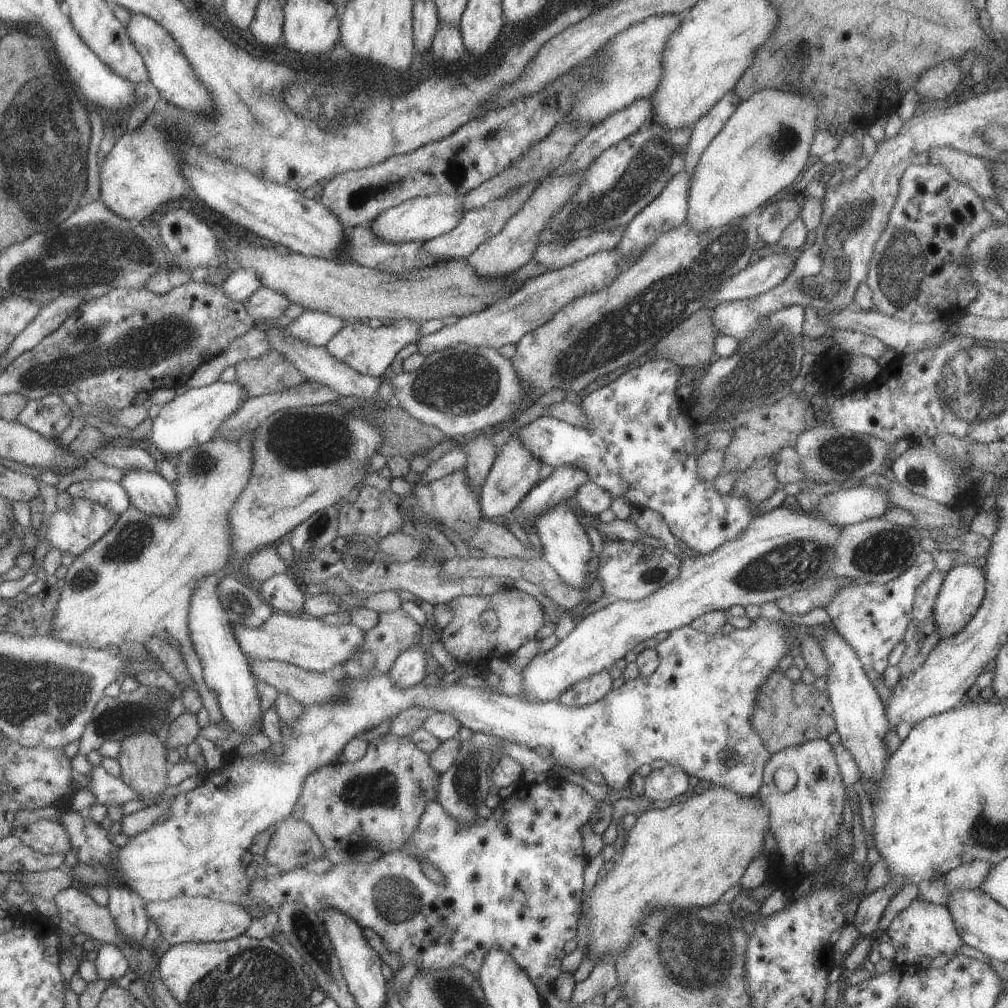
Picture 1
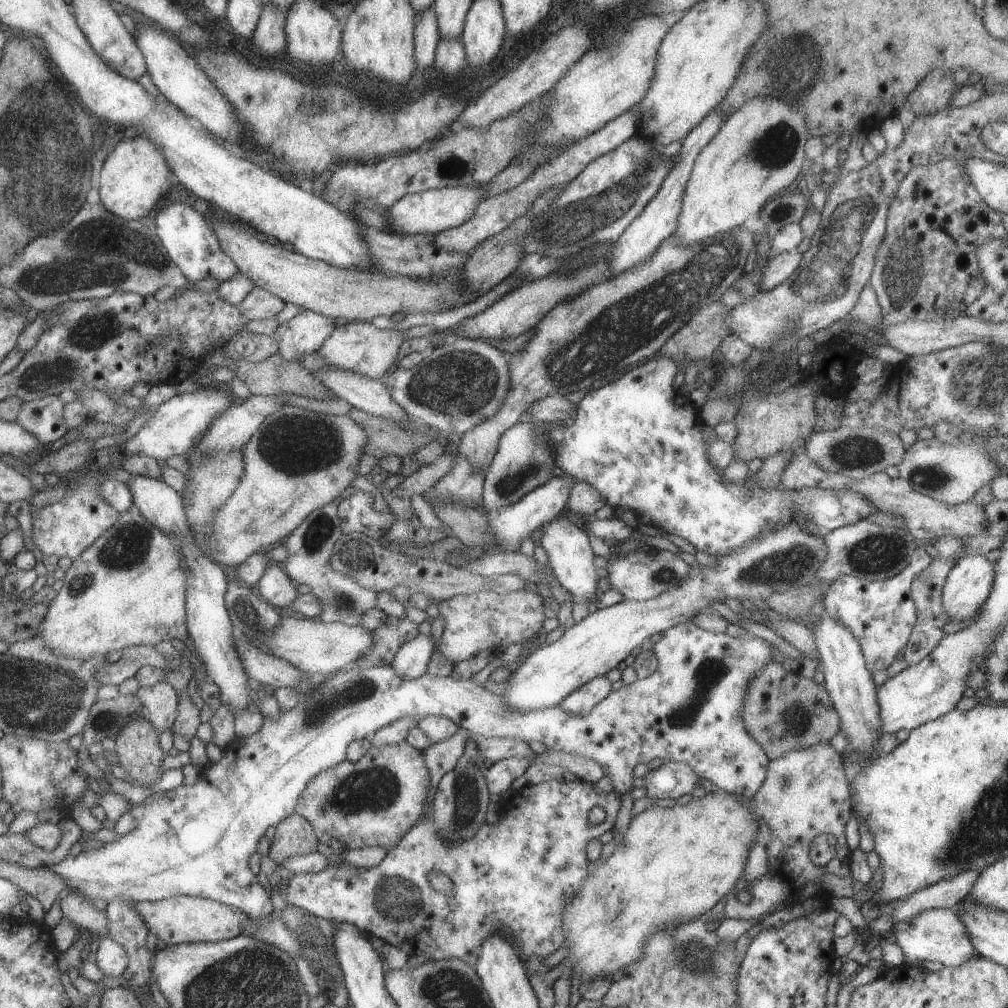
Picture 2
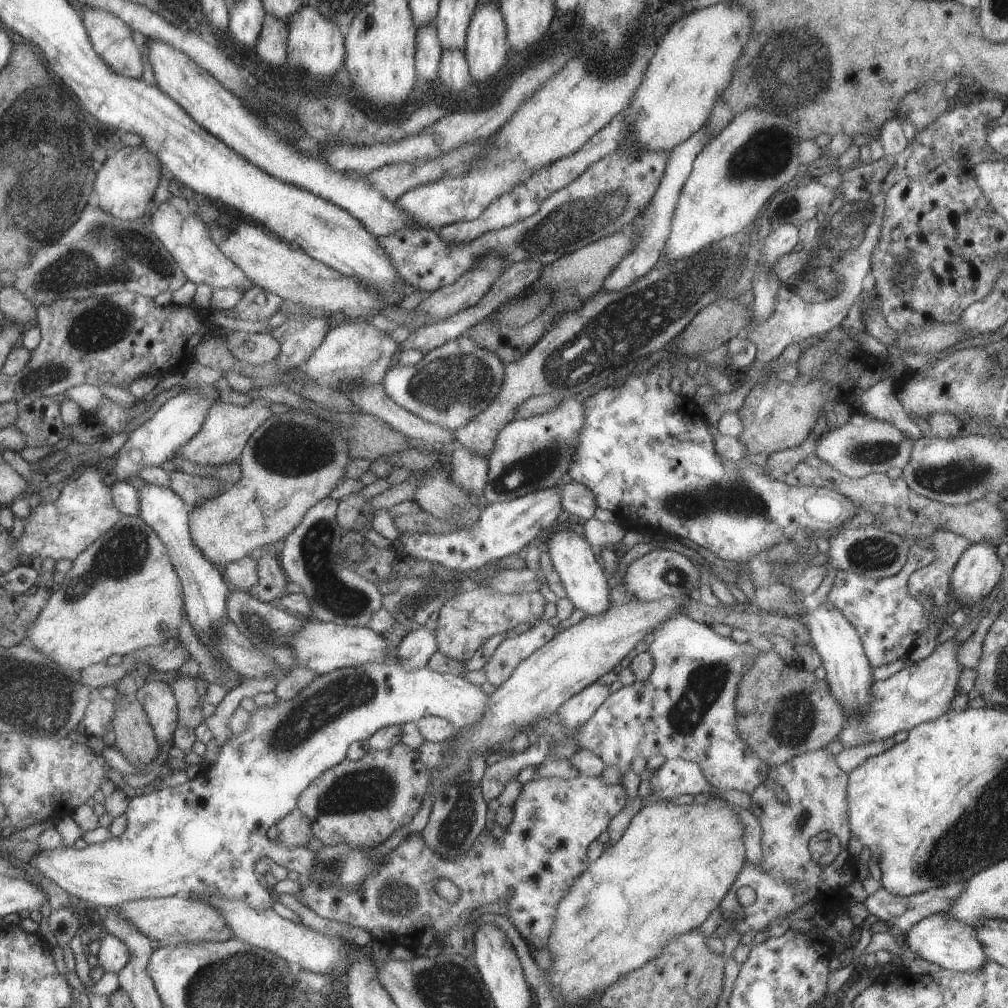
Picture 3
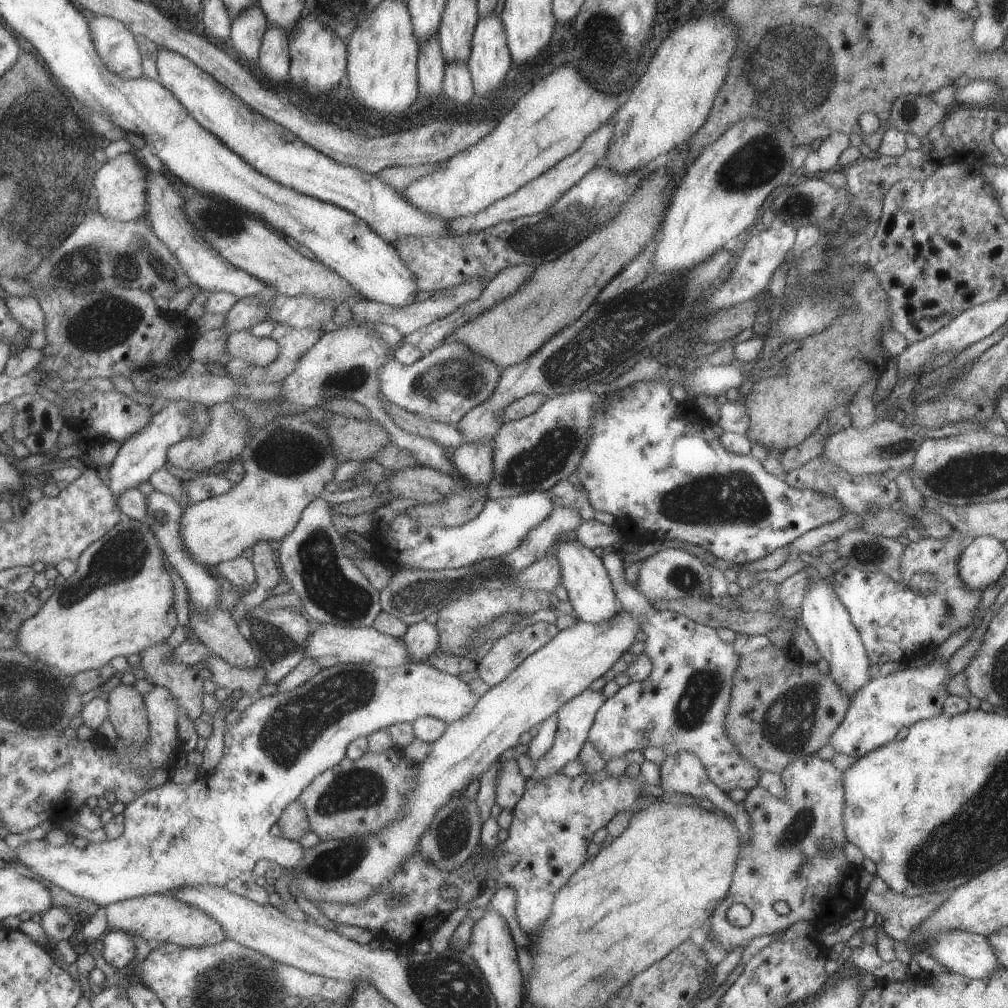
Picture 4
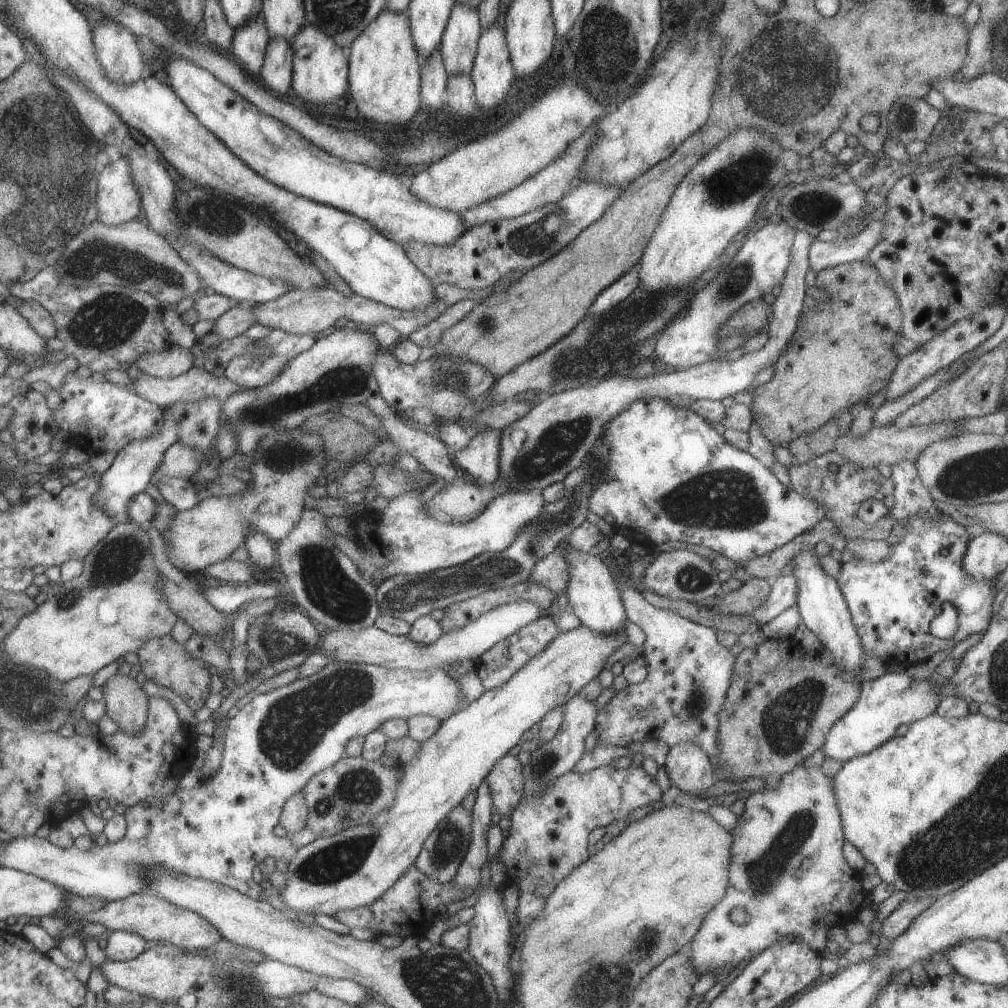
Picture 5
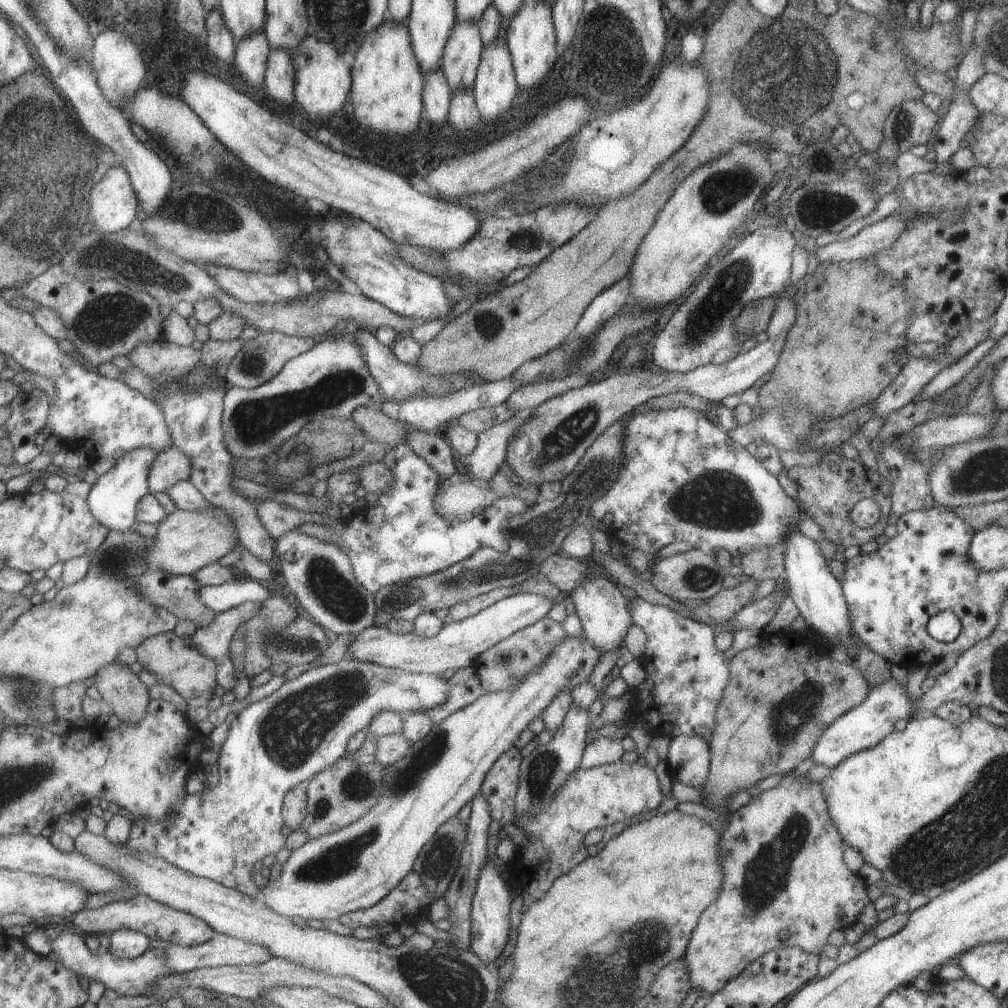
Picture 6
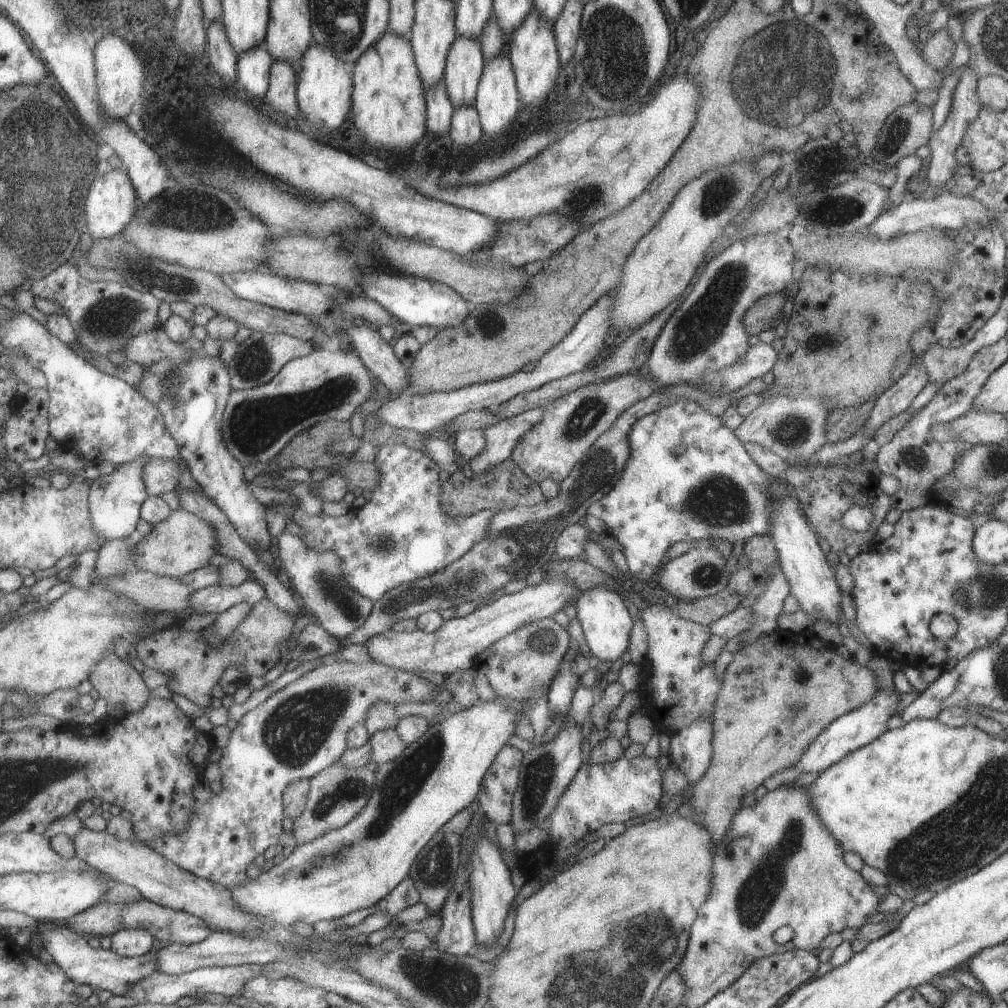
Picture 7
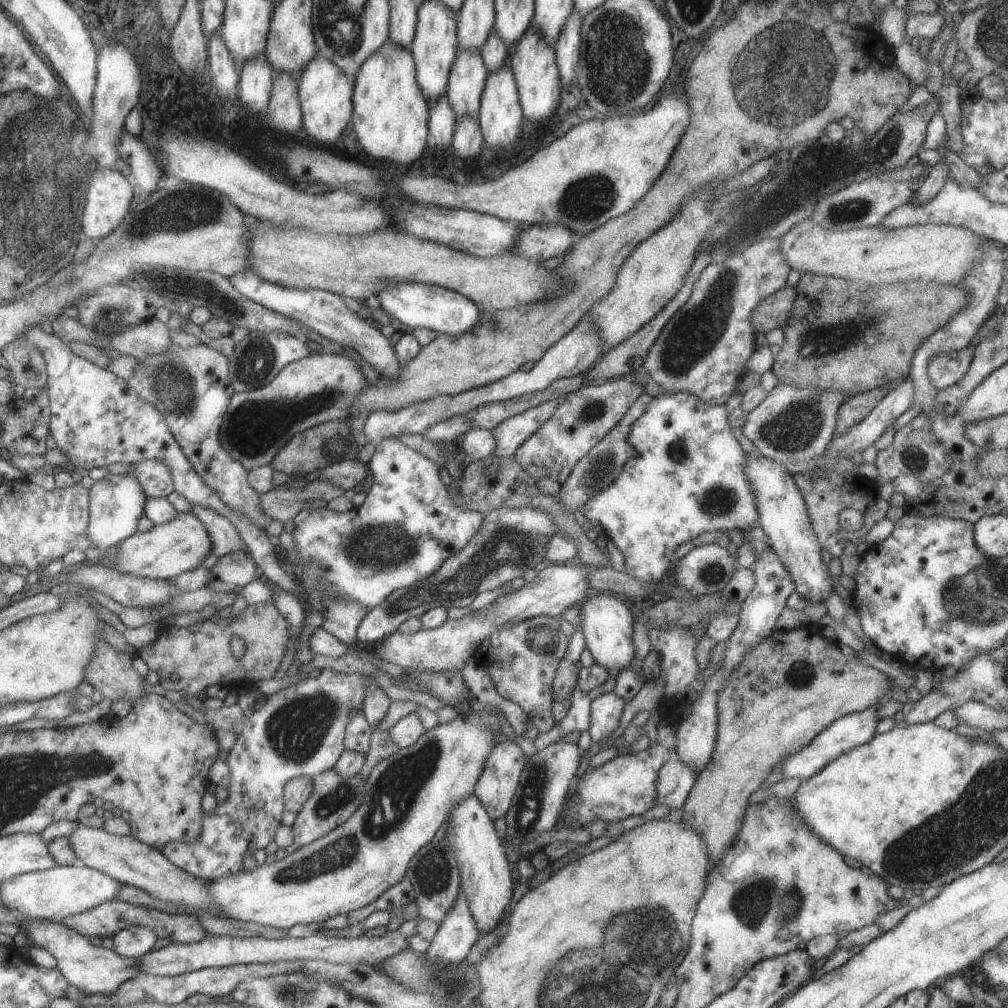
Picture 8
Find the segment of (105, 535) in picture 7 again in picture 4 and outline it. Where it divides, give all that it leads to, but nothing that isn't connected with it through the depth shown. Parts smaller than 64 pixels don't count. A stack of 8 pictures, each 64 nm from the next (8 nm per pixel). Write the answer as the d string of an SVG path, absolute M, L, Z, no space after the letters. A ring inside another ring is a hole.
M185 400L167 402L165 407L151 416L151 420L147 422L145 428L133 433L133 436L129 436L120 444L114 459L110 462L108 471L109 484L107 486L114 497L129 488L136 488L137 484L147 481L151 472L164 468L167 449L191 436L191 414L193 414L195 405L195 403L185 402Z

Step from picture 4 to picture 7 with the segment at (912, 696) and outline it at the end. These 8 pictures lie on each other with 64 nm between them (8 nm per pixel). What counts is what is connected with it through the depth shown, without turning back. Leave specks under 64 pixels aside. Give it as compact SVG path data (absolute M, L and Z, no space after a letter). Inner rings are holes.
M877 690L876 694L866 701L860 708L847 712L833 720L813 741L809 744L806 752L801 754L797 763L792 767L800 774L821 773L829 766L836 764L843 756L849 754L853 750L862 748L867 744L876 740L886 729L885 724L887 718L895 715L893 712L895 705L900 700L899 692L887 692L885 690Z

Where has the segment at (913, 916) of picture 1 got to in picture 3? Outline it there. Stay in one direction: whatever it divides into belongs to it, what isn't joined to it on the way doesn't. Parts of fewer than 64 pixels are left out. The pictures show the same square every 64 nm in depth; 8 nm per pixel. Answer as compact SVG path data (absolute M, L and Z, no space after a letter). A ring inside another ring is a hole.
M937 912L937 914L925 916L915 924L911 924L909 930L899 941L903 949L914 953L917 958L929 960L933 964L938 964L941 969L953 972L975 972L988 960L987 956L983 954L979 940L975 938L973 929L967 924L947 916L947 912Z

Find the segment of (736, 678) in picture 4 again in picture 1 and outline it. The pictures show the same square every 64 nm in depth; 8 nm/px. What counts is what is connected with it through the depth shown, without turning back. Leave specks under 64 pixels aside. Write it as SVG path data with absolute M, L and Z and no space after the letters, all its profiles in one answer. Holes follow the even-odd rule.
M773 670L765 678L765 684L757 688L757 704L753 706L749 722L761 738L767 752L773 754L781 748L827 738L830 732L835 731L832 712L828 695L819 694L813 683L804 684L801 680L793 682L783 672Z

